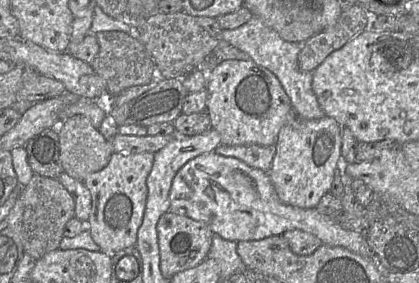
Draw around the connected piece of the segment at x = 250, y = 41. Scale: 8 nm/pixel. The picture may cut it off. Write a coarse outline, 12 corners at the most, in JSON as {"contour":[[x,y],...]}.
{"contour":[[257,16],[221,38],[277,77],[299,118],[325,116],[301,44]]}

